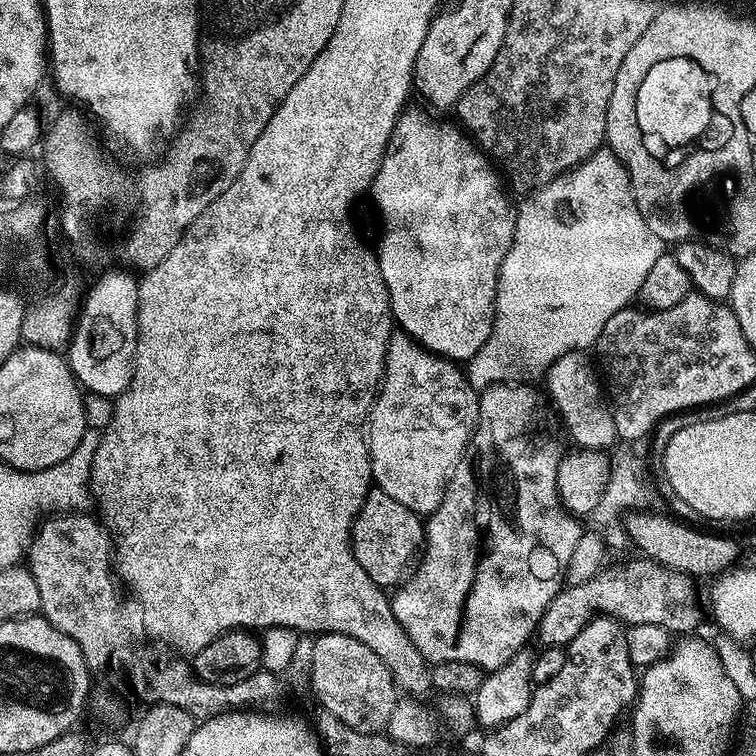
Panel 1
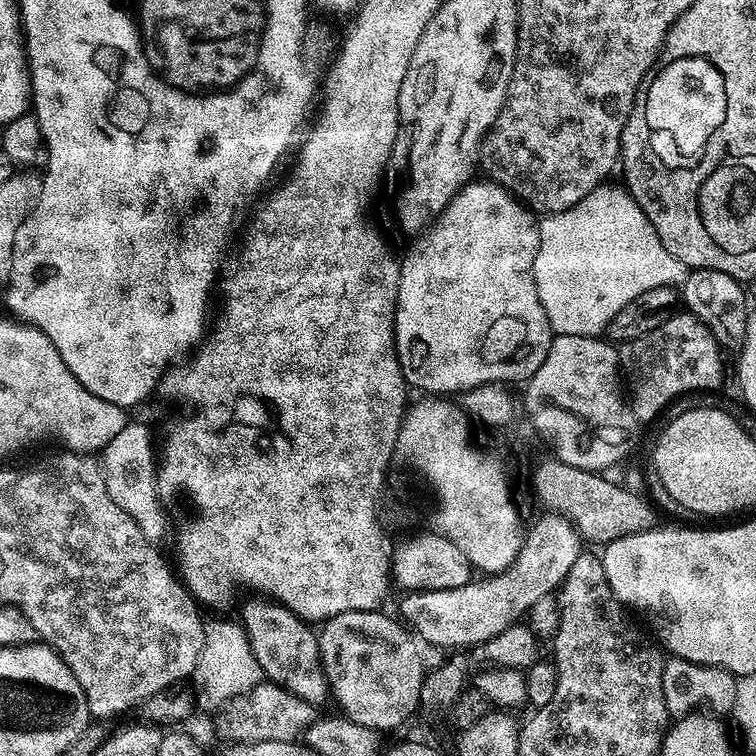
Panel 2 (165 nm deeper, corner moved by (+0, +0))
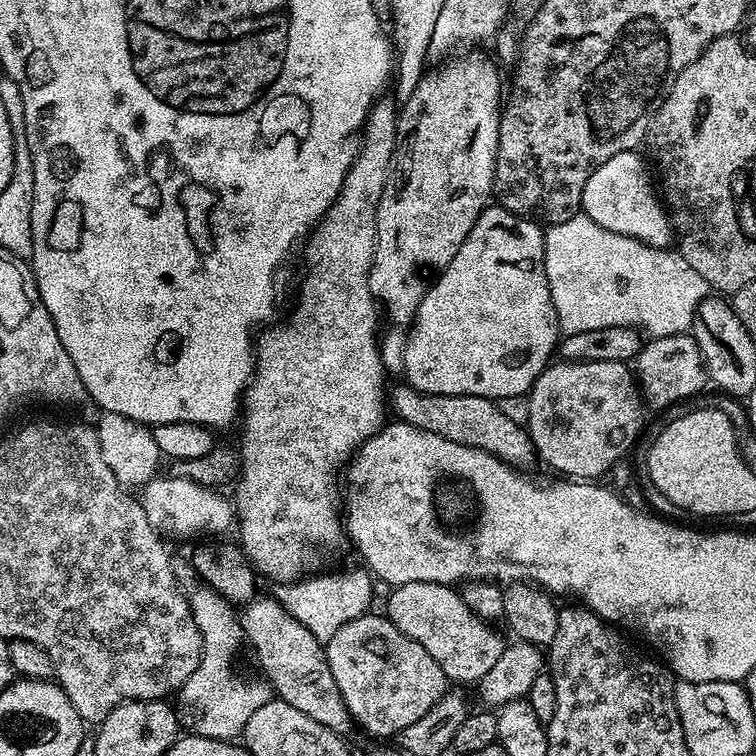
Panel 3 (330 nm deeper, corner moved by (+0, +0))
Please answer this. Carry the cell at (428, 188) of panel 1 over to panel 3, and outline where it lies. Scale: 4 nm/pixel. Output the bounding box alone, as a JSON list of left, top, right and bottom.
[403,206,562,401]

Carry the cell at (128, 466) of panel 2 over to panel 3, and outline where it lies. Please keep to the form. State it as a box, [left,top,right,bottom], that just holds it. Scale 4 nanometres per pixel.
[172,555,270,741]

